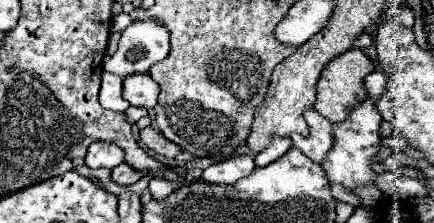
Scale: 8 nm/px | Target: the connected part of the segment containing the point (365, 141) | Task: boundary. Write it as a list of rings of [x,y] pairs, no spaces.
[[[374,70],[368,74],[368,78],[364,78],[364,90],[368,94],[368,98],[364,102],[360,102],[346,120],[336,122],[334,124],[334,144],[330,148],[330,152],[324,156],[322,168],[328,174],[330,182],[338,182],[342,184],[346,190],[354,190],[358,184],[374,184],[376,172],[372,170],[374,166],[374,156],[380,150],[380,112],[376,110],[376,100],[380,98],[380,92],[384,92],[384,86],[388,84],[388,76],[380,70]]]

